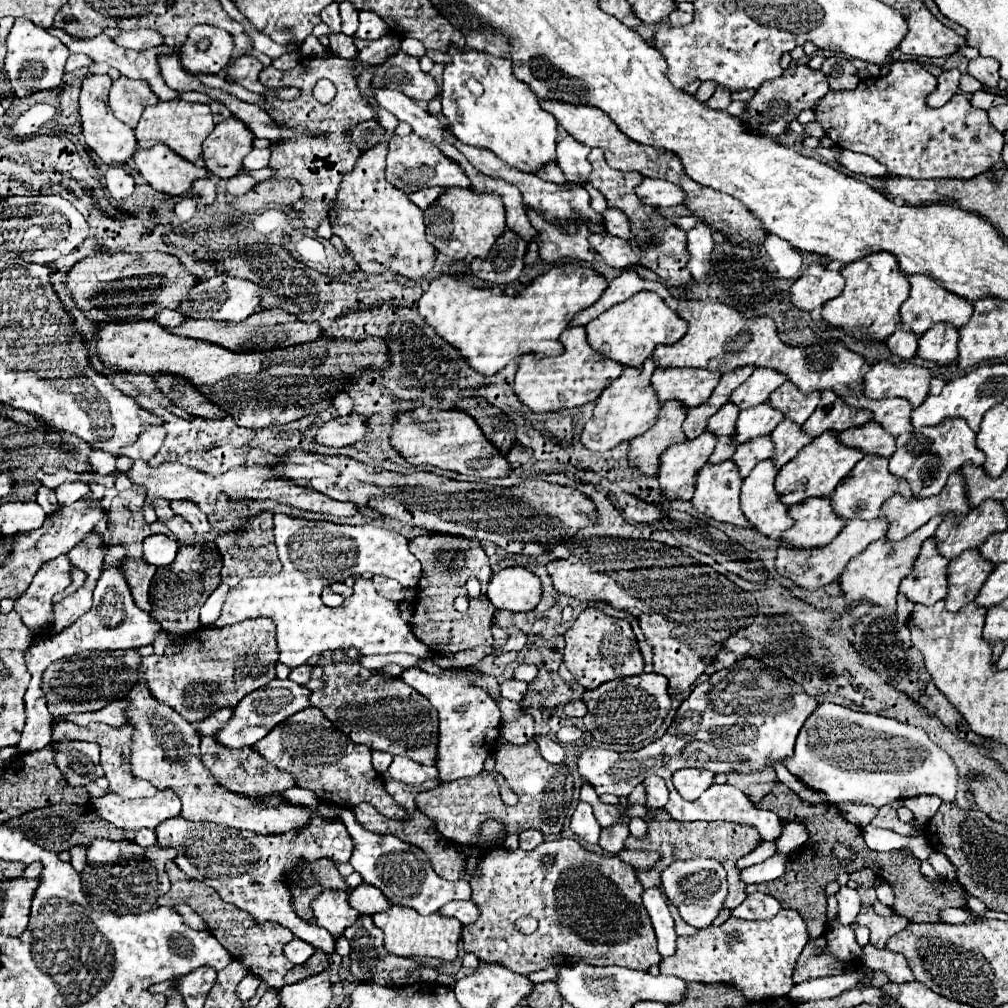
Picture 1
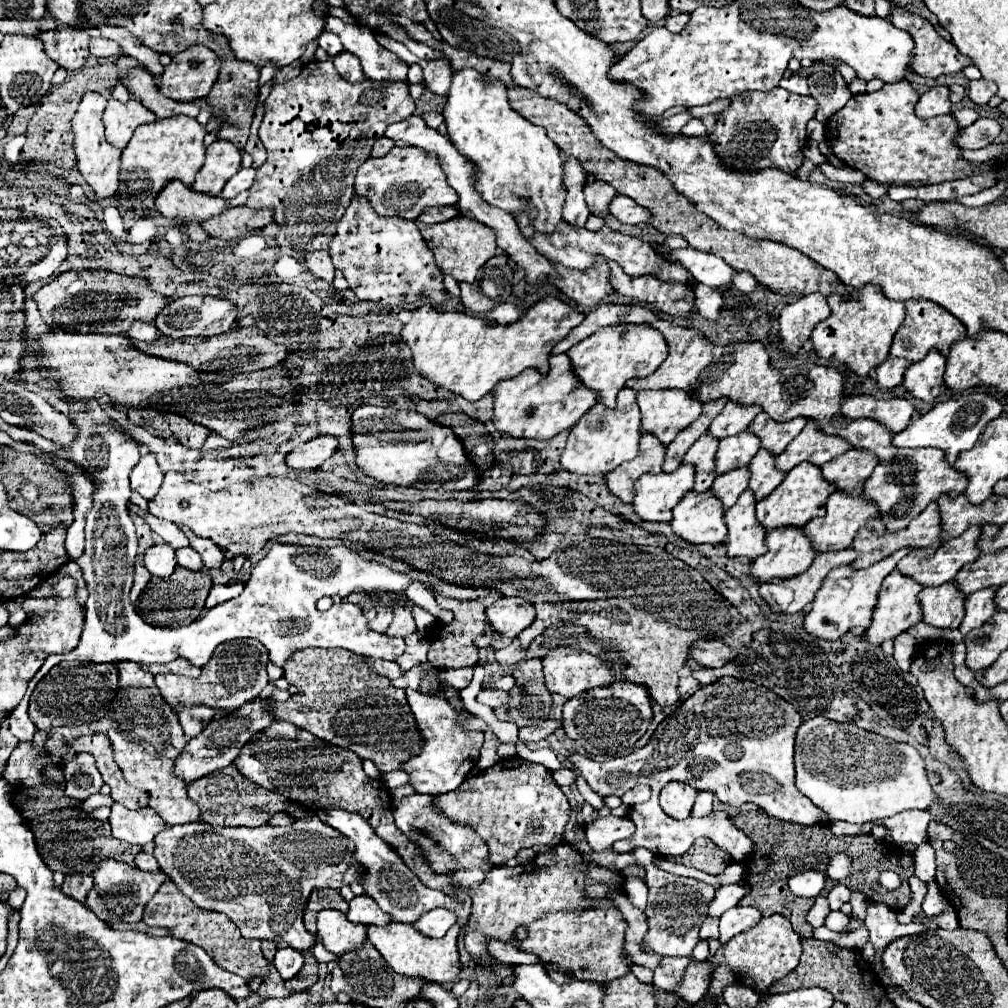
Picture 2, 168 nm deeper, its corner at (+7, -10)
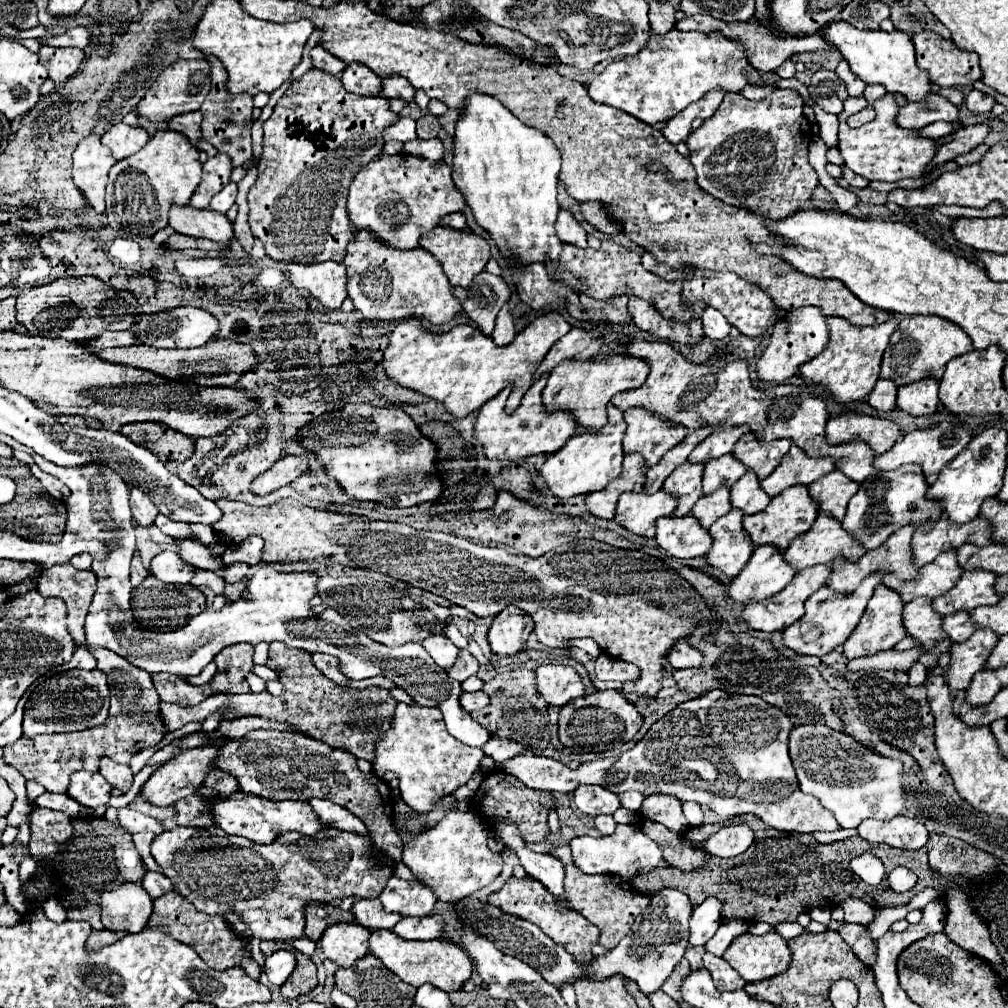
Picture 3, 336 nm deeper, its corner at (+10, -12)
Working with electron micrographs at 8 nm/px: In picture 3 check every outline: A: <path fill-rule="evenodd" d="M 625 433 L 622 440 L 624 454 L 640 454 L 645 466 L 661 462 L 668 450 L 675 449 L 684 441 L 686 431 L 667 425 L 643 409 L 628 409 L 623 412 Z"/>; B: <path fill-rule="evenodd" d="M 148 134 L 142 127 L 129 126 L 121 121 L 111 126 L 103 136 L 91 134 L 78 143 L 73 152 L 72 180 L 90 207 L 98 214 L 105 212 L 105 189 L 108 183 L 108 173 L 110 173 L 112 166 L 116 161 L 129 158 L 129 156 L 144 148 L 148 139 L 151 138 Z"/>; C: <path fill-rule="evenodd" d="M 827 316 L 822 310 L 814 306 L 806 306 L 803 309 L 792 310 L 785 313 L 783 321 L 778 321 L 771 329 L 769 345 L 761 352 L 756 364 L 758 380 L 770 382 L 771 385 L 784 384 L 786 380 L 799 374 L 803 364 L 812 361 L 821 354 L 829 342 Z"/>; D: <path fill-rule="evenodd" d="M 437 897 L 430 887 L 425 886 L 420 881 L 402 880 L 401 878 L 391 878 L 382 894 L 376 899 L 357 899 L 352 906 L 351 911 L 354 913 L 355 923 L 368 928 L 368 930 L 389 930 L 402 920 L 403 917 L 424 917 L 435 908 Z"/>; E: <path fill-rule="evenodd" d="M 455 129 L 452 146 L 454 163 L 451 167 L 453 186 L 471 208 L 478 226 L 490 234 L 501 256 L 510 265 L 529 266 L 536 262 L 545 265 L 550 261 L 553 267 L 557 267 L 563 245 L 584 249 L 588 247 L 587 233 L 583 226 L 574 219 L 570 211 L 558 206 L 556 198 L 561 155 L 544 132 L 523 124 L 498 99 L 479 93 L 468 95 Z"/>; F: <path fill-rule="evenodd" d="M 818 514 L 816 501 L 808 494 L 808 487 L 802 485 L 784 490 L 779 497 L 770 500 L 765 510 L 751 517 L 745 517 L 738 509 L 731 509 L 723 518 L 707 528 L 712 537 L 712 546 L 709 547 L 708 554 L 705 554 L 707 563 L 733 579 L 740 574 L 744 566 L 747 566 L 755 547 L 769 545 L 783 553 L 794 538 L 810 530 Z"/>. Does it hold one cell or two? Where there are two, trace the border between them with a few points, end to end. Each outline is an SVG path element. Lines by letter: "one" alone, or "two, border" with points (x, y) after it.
A: one
B: two, border (101, 137), (100, 140), (116, 160)
C: one
D: two, border (379, 898), (386, 910), (398, 912), (403, 916)
E: two, border (560, 209), (556, 216), (554, 229), (556, 236), (563, 244)
F: two, border (745, 517), (742, 520), (743, 529), (747, 533), (748, 539), (755, 546)

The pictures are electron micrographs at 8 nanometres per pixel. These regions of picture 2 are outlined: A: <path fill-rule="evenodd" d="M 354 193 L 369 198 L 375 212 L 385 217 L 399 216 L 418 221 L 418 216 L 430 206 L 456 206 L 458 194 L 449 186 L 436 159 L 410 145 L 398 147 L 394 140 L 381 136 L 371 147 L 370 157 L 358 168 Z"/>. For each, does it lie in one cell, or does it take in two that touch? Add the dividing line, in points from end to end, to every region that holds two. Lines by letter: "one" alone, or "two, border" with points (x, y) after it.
A: two, border (394, 145), (385, 155), (370, 157)

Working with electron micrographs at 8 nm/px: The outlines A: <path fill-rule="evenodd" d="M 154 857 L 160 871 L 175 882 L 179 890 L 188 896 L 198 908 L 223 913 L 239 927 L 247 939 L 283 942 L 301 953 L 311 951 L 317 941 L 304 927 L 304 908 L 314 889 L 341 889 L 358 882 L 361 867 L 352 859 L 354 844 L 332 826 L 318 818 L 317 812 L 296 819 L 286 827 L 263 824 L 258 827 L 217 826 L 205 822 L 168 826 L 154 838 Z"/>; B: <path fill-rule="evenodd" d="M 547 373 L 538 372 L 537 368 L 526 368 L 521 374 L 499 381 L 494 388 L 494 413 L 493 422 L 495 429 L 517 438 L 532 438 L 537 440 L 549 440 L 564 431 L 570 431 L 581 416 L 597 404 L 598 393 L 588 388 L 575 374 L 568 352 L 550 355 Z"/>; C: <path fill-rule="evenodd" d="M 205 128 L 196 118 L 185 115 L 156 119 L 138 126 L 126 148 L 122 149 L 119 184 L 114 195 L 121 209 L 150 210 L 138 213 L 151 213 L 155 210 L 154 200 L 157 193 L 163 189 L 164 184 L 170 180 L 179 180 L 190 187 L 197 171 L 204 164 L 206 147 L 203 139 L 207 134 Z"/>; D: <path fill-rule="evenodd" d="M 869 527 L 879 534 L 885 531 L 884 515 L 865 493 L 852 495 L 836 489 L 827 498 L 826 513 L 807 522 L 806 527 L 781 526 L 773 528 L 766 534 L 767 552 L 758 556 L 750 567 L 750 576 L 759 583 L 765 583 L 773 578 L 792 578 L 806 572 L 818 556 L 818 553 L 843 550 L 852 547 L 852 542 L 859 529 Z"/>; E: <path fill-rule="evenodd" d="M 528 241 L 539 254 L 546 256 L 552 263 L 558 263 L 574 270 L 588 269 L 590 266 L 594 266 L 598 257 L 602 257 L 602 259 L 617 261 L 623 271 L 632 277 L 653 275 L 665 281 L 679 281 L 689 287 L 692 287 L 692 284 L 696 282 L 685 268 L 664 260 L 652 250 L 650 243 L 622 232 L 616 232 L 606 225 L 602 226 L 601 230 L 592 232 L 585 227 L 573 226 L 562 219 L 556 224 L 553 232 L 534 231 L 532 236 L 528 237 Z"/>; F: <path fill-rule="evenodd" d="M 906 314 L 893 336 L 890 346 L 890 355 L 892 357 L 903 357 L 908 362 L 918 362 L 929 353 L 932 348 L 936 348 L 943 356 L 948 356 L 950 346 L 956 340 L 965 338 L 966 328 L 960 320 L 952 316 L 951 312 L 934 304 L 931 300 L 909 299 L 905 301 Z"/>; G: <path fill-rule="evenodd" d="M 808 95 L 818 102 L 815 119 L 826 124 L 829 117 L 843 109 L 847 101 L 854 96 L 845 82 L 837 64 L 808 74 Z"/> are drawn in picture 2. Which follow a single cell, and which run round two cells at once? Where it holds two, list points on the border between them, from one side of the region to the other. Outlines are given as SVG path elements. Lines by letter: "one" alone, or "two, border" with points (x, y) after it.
A: one
B: one
C: one
D: two, border (804, 527), (807, 537), (818, 552)
E: one
F: one
G: one

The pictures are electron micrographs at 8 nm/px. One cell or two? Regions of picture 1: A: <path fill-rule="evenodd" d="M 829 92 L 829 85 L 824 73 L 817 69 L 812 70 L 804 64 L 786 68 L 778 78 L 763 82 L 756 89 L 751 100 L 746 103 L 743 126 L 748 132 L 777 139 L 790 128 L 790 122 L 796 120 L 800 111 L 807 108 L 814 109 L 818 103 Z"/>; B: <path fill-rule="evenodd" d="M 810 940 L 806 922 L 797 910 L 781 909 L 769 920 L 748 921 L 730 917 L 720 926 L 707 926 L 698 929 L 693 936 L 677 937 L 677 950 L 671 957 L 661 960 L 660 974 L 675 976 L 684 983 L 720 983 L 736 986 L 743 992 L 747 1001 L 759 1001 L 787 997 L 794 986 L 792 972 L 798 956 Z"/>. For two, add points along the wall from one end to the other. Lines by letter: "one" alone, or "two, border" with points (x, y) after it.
A: one
B: one

